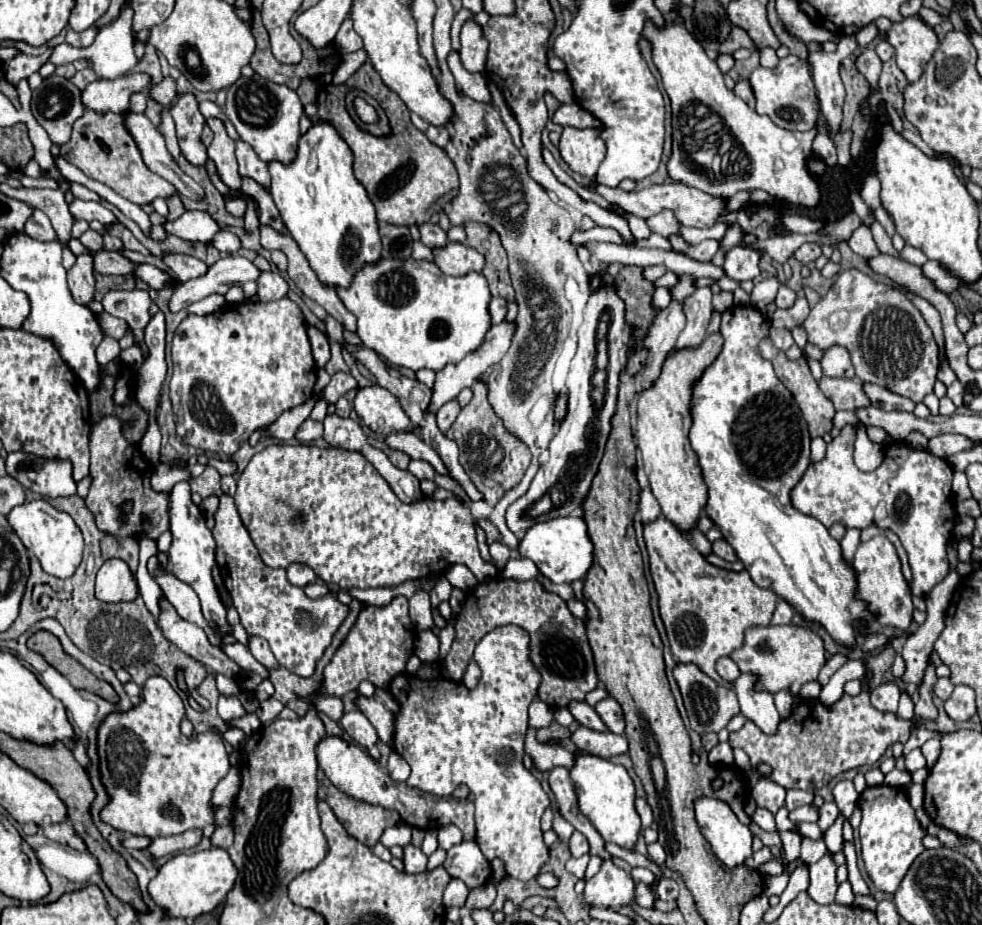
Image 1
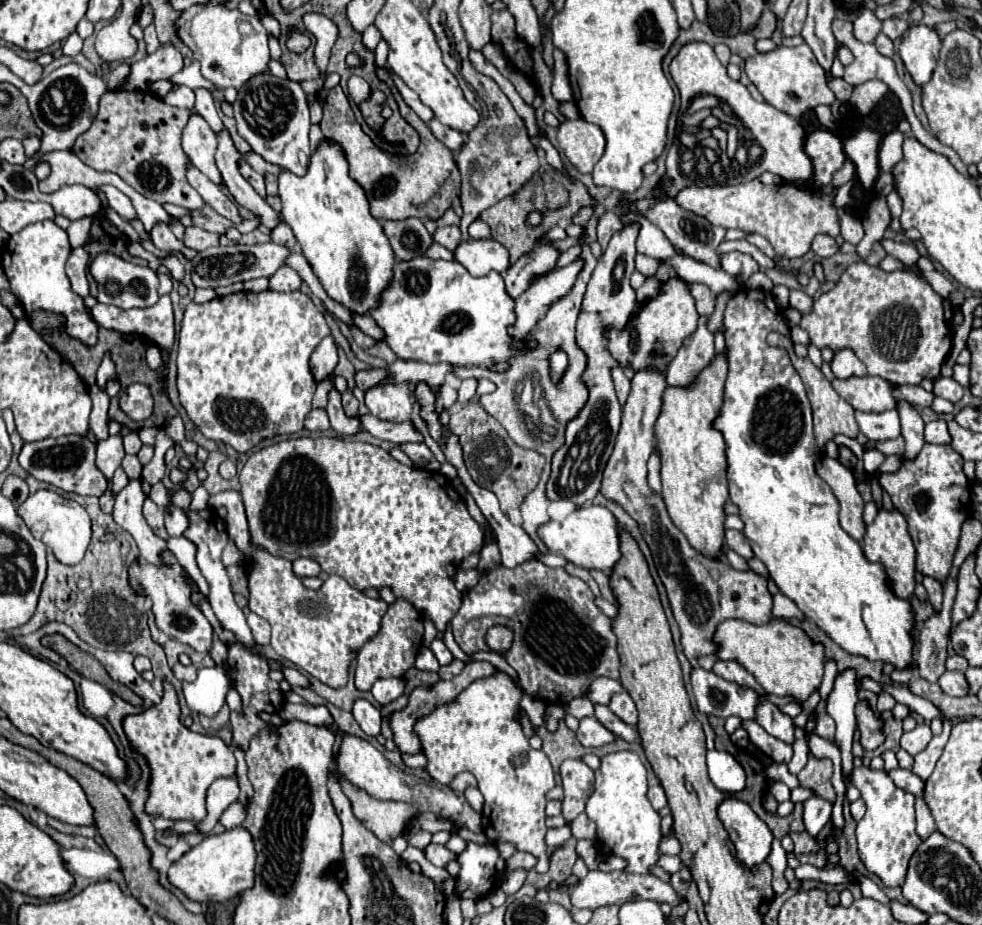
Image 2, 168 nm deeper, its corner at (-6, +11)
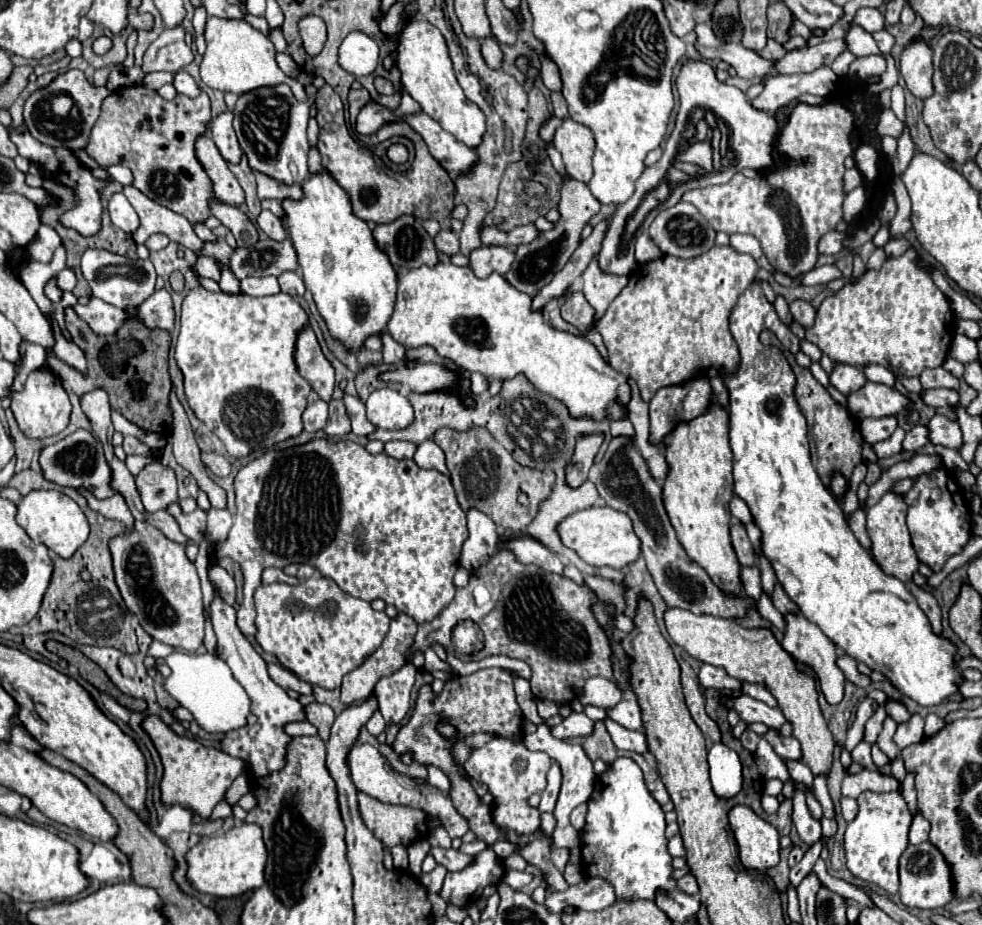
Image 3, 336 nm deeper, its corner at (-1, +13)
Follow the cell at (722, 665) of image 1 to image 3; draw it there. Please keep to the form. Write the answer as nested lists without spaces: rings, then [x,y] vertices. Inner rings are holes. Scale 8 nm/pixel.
[[[703,665],[699,671],[699,683],[705,689],[729,689],[729,691],[741,691],[743,683],[731,675],[727,675],[727,671],[723,667],[713,667],[713,665]]]

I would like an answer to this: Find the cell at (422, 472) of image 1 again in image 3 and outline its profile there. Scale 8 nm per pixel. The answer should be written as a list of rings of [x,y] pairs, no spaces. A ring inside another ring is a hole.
[[[389,441],[385,443],[385,453],[393,459],[413,459],[417,445],[411,441]]]

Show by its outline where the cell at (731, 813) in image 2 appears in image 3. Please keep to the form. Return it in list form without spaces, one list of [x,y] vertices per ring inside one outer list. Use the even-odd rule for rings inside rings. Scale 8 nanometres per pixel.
[[[735,805],[729,813],[729,825],[743,867],[765,871],[779,863],[779,833],[771,823],[757,817],[747,805]]]

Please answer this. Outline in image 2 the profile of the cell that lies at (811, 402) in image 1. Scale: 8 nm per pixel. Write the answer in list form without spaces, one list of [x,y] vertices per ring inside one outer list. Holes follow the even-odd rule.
[[[770,333],[768,335],[768,345],[772,347],[784,347],[792,359],[792,365],[796,367],[796,371],[800,373],[804,385],[806,385],[806,393],[808,393],[808,399],[812,403],[812,415],[814,415],[814,437],[816,437],[816,449],[820,453],[824,453],[824,447],[830,439],[834,439],[834,435],[842,433],[846,437],[856,437],[858,435],[858,423],[854,419],[854,411],[852,407],[848,407],[848,403],[844,403],[844,399],[840,399],[840,395],[836,395],[836,391],[832,389],[832,385],[826,381],[826,377],[822,375],[822,371],[818,367],[812,365],[812,361],[806,357],[806,359],[800,359],[794,355],[794,343],[780,335],[780,333]]]

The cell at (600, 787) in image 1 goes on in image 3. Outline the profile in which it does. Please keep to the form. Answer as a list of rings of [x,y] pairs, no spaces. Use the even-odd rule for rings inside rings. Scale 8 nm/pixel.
[[[617,757],[607,771],[597,777],[595,789],[589,799],[587,823],[581,829],[581,861],[587,875],[597,875],[607,879],[619,899],[655,899],[657,889],[675,889],[677,883],[671,879],[671,855],[667,853],[665,837],[665,813],[659,803],[651,797],[645,787],[643,771],[631,757]]]

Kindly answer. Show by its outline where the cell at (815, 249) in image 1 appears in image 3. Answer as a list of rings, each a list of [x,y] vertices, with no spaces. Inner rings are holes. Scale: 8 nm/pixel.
[[[829,231],[829,233],[825,233],[825,235],[821,237],[819,245],[817,245],[819,253],[823,253],[823,255],[837,255],[837,253],[841,253],[841,251],[843,251],[841,241],[843,241],[845,235],[847,235],[847,233],[839,233],[839,231]]]

